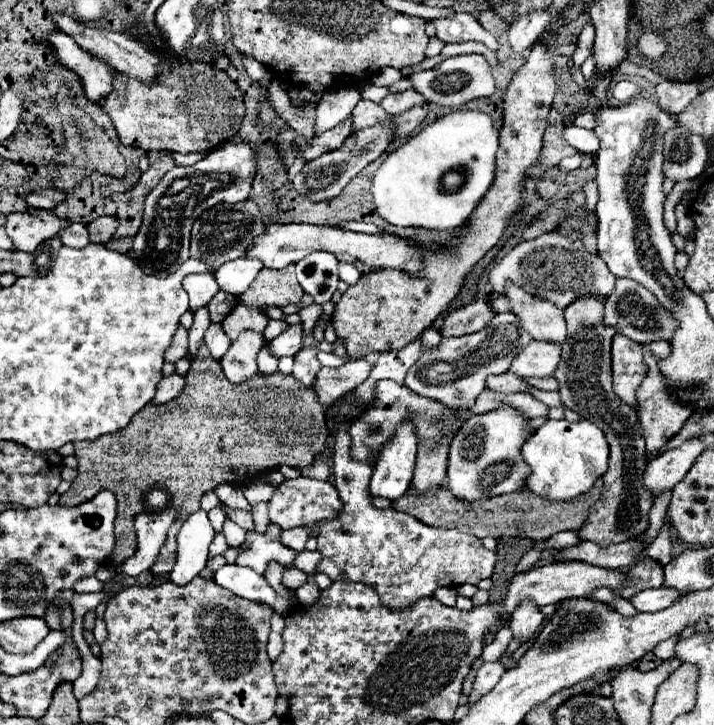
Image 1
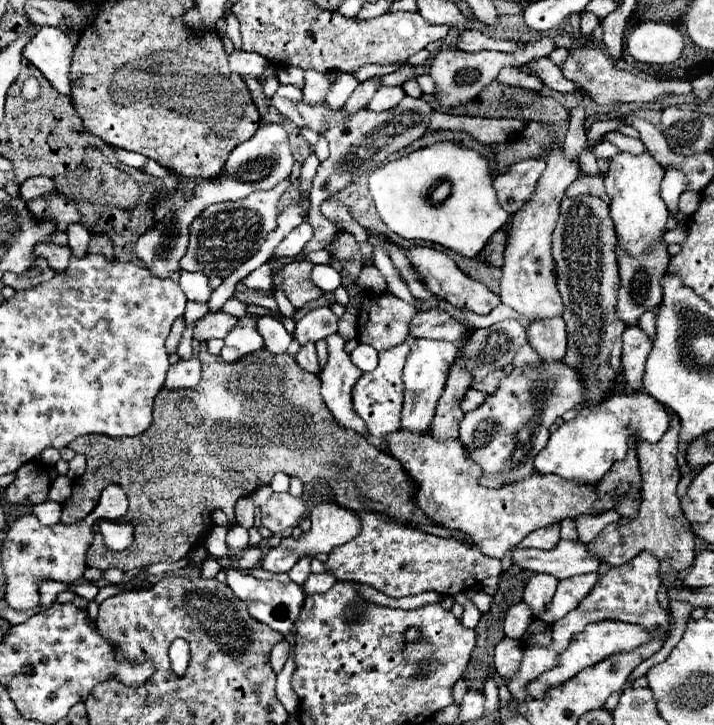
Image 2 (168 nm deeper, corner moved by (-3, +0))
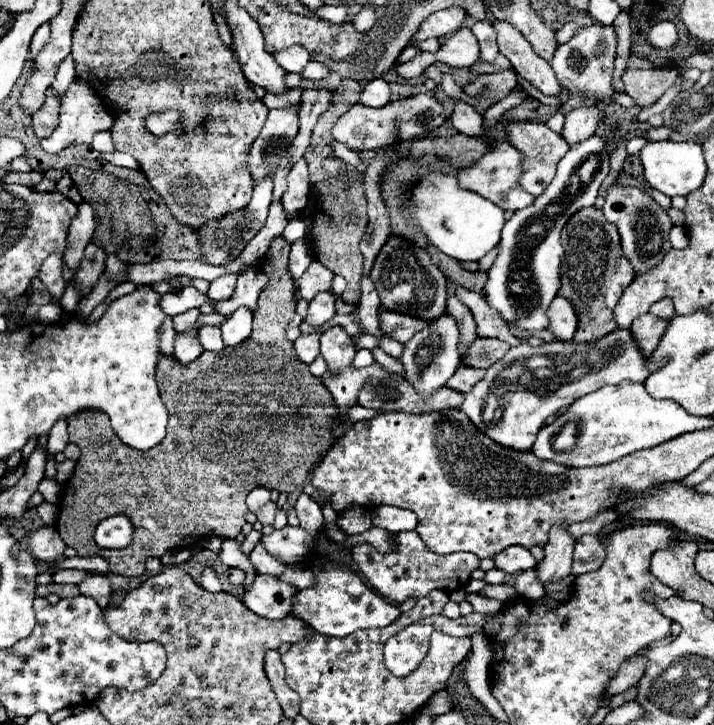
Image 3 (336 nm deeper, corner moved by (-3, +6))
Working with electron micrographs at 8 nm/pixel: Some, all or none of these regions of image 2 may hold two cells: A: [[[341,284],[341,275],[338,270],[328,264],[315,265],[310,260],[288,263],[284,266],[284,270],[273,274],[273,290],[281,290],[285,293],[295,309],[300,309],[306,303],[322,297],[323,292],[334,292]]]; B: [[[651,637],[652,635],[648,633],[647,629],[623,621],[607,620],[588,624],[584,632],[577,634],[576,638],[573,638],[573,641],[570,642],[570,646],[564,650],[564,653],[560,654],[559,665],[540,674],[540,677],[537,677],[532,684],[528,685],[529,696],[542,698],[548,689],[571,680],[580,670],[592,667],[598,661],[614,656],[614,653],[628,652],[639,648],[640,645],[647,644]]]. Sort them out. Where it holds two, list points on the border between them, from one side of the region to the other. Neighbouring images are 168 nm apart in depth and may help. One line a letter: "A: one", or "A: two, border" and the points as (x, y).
A: two, border (314, 264), (310, 277), (312, 282), (322, 292)
B: one

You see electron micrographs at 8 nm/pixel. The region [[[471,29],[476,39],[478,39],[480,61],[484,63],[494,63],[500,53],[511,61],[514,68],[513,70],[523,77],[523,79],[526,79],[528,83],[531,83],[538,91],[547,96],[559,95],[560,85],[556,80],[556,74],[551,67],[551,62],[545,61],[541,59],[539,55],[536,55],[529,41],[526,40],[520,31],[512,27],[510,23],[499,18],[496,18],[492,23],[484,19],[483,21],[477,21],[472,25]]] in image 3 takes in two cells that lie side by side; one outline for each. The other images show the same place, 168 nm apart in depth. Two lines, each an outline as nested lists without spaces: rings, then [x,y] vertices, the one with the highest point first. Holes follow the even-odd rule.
[[[496,18],[492,21],[493,31],[497,35],[497,46],[500,54],[507,57],[512,63],[513,70],[516,71],[523,79],[526,79],[528,83],[531,83],[538,91],[544,93],[544,95],[559,95],[560,85],[556,80],[556,74],[554,73],[551,62],[541,59],[539,55],[536,55],[532,49],[532,45],[526,40],[524,35],[520,33],[515,27],[512,27],[507,21]]]
[[[484,19],[483,21],[477,21],[471,29],[476,39],[478,39],[480,61],[494,63],[500,51],[497,46],[497,35],[493,31],[492,24]]]

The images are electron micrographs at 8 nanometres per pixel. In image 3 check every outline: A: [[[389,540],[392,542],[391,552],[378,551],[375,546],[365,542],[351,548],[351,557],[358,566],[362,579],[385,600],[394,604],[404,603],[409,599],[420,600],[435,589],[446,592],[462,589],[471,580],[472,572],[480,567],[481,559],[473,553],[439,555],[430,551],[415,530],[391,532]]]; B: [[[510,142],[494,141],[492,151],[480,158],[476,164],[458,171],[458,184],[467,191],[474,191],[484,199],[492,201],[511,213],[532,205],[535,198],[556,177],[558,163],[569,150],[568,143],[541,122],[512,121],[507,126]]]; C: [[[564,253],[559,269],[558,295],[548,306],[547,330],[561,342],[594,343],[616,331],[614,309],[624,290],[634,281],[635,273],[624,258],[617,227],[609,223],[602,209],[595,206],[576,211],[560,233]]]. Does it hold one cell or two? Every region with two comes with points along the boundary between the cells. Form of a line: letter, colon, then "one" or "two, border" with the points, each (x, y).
A: one
B: two, border (509, 143), (520, 152), (523, 158), (522, 173), (518, 182), (535, 197)
C: two, border (558, 295), (563, 296), (573, 308), (576, 318), (573, 339)

